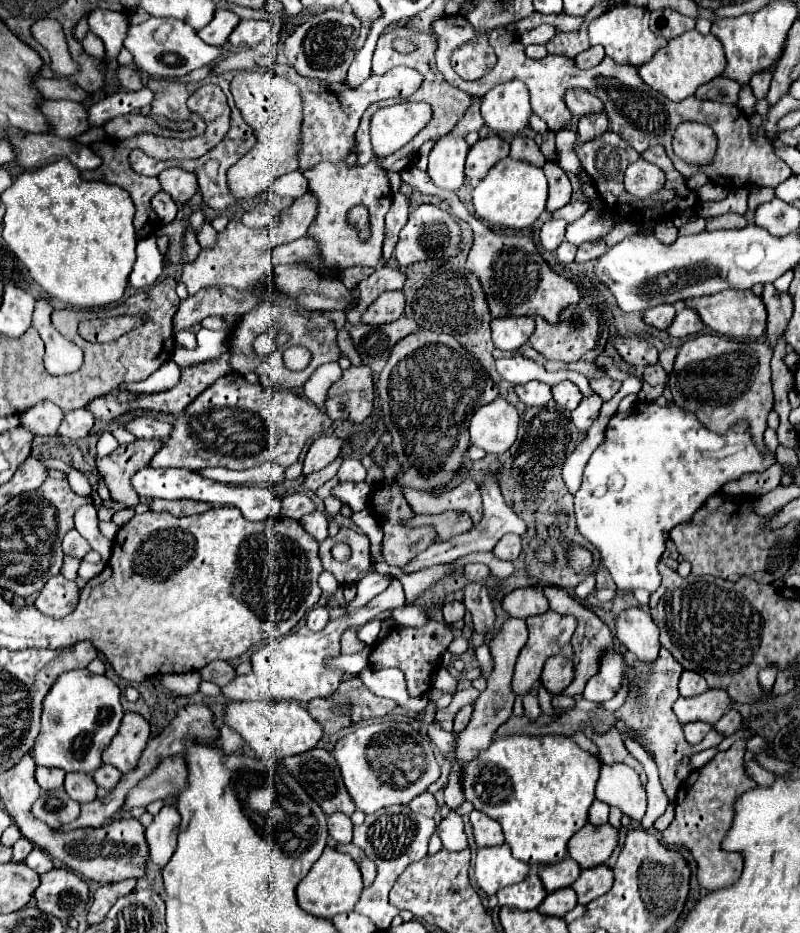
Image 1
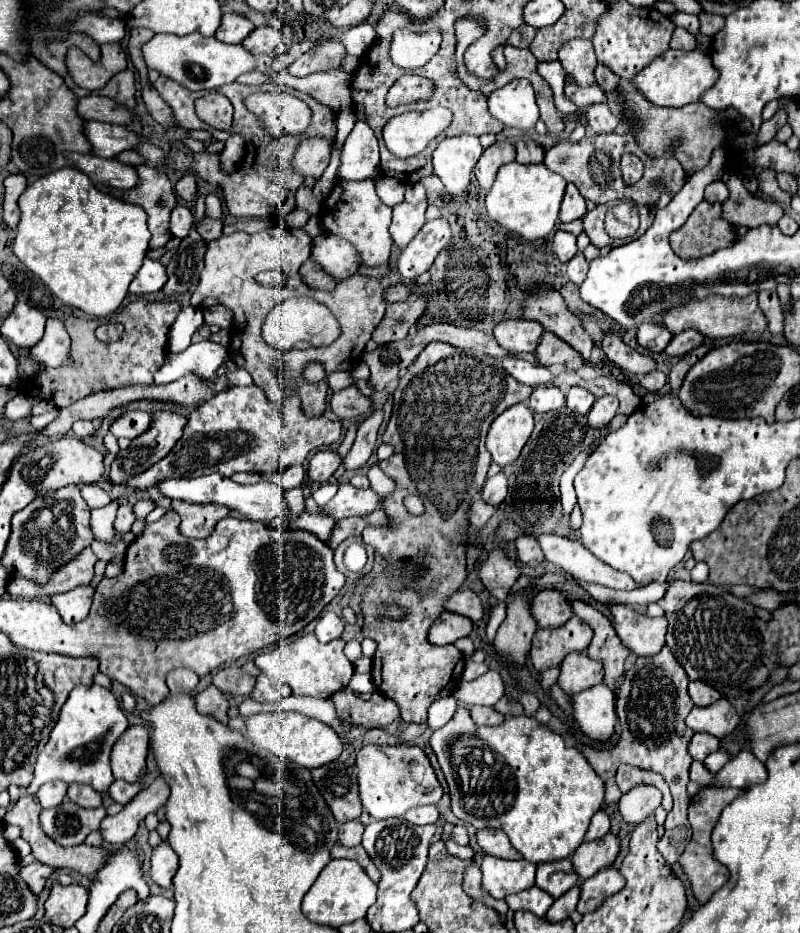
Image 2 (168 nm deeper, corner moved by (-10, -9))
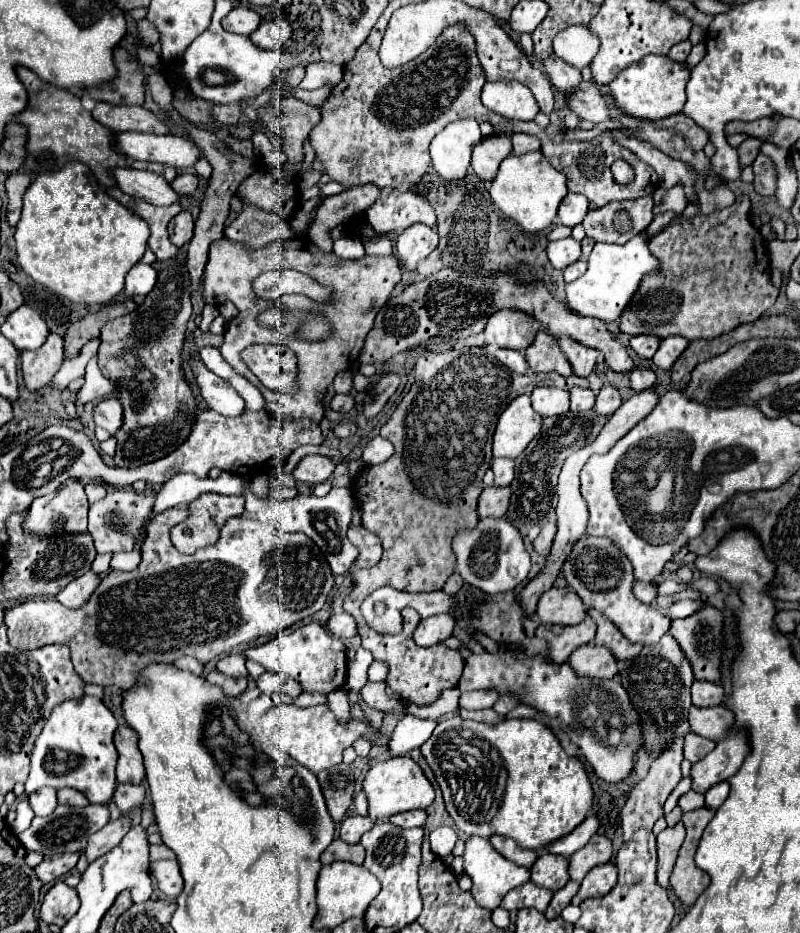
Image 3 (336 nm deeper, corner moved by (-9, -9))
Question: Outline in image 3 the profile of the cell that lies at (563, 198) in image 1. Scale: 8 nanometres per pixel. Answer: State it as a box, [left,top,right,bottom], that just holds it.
[559,194,589,226]

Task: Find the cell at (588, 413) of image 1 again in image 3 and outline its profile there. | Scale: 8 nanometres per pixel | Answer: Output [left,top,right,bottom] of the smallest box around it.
[595,384,621,416]

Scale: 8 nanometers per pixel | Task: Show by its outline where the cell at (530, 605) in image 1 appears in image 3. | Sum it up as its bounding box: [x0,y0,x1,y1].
[537,588,587,624]

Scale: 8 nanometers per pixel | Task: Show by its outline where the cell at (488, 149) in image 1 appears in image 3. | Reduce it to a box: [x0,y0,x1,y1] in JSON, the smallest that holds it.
[471,134,513,182]

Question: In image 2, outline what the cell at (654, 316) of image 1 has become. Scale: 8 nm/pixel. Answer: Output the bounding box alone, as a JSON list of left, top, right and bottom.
[638,322,672,352]

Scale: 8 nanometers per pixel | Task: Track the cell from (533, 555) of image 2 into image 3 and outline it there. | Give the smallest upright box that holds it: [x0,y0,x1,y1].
[535,520,557,556]

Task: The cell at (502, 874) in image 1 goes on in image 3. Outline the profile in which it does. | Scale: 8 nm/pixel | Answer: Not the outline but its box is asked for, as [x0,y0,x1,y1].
[463,836,529,910]

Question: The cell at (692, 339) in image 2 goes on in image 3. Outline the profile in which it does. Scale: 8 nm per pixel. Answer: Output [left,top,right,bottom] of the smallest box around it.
[653,336,689,370]

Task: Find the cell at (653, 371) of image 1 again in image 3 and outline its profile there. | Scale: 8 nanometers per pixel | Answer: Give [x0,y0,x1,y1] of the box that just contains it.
[629,368,655,392]

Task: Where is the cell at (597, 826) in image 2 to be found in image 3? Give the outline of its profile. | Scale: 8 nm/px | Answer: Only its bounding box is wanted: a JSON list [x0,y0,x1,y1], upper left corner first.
[547,816,599,858]

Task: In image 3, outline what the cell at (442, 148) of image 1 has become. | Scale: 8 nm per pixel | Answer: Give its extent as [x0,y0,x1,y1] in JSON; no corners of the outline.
[431,120,483,182]

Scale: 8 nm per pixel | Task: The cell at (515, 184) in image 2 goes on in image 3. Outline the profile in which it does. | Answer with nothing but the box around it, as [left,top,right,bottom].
[491,152,567,232]

